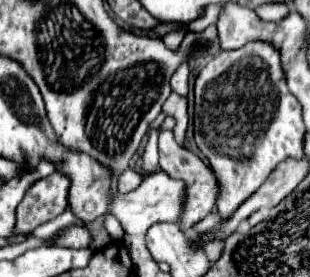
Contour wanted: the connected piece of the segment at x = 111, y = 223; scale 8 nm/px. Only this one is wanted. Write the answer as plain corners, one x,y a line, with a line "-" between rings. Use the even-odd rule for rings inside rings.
112,215
108,216
104,221
104,227
114,240
121,240
124,232
119,221

